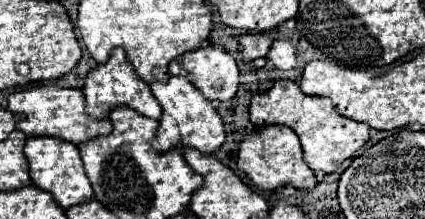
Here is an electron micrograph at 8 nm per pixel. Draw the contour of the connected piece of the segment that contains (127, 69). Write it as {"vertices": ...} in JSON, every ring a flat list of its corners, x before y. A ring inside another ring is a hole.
{"vertices":[[116,48,110,54,110,60,106,64,96,66,88,74,86,84,84,84,84,96,86,96,86,114,94,118,108,118,116,106,128,106,136,110,138,114,152,120,160,120,160,114,162,114,162,108,158,100,154,98,154,94,150,92,150,86,138,78,132,64,126,60,126,52,122,48]]}

